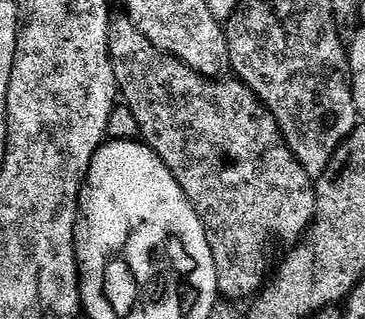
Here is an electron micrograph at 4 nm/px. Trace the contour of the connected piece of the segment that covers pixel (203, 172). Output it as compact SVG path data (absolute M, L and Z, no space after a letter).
M131 26L128 29L123 31L118 38L116 35L115 41L110 43L113 60L117 68L117 82L120 93L124 99L125 97L128 99L127 104L131 108L136 122L141 129L145 130L146 136L144 135L144 137L147 139L148 145L152 146L153 151L162 158L170 172L179 180L183 192L189 197L193 207L197 209L197 215L201 218L205 231L209 233L209 243L213 249L215 264L217 265L218 291L224 297L226 294L229 298L252 299L266 285L267 279L275 266L273 250L269 245L272 242L296 243L308 231L309 227L313 225L313 220L317 217L318 200L314 179L307 173L298 158L291 152L291 148L286 144L285 138L281 135L279 124L273 118L273 113L253 95L253 91L244 82L240 80L232 80L233 82L210 80L204 74L194 72L185 62L179 61L165 51L159 51L157 47L150 44L139 33L136 27Z

